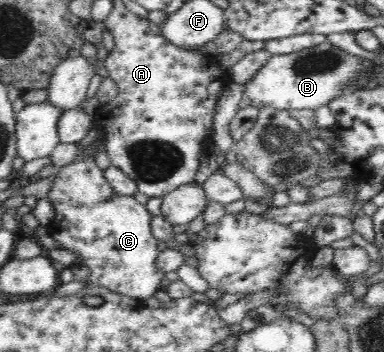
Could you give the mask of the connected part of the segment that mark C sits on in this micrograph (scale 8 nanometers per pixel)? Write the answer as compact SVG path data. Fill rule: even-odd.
M79 156L70 164L64 165L50 185L47 199L55 209L53 220L47 225L48 233L59 242L61 249L74 251L87 266L91 275L87 286L103 287L133 299L145 301L164 288L165 272L157 268L155 260L159 257L158 239L151 229L152 215L134 196L117 193L105 179L103 170L95 164L93 156Z

